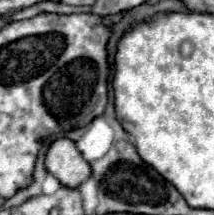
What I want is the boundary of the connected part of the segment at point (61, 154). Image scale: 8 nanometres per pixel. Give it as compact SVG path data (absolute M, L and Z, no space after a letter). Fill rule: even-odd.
M57 139L51 143L45 159L45 167L55 175L61 185L75 189L91 177L91 165L83 161L83 155L71 139Z

